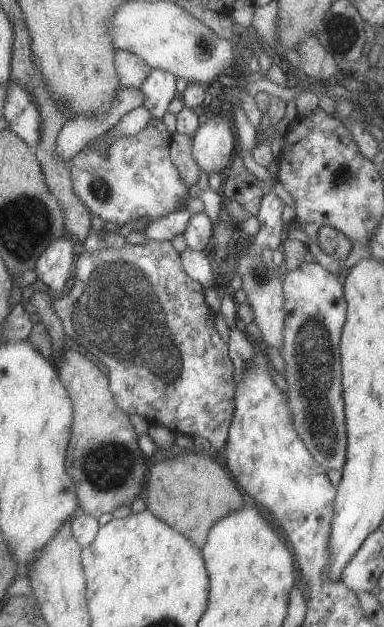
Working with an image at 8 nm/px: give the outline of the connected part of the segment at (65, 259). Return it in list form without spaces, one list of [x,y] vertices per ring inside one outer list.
[[[58,239],[50,243],[37,260],[34,268],[37,279],[41,280],[52,292],[61,296],[66,282],[72,274],[72,263],[76,261],[74,245],[70,240]]]

